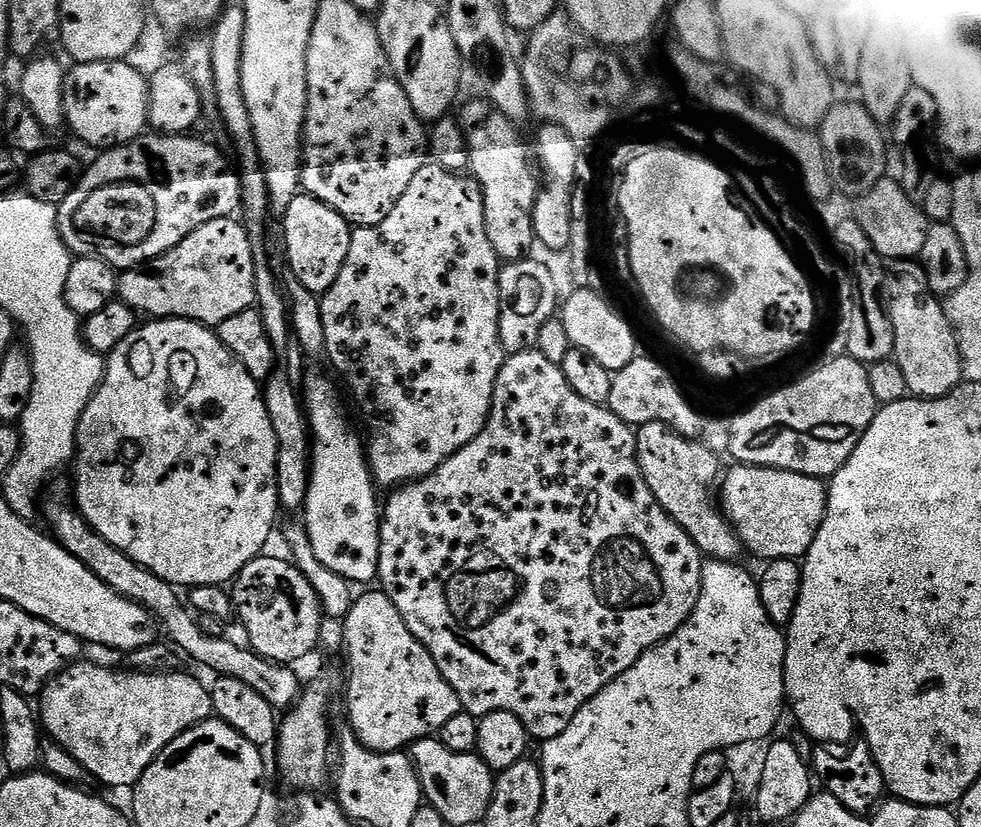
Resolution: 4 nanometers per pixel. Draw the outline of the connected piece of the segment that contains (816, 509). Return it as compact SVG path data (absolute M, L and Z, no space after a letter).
M732 466L732 469L723 477L722 483L719 485L720 488L720 500L719 503L722 505L723 515L726 517L729 524L732 525L732 531L736 533L741 545L745 549L748 548L756 556L761 556L761 561L771 562L773 560L796 560L797 558L803 558L804 555L810 550L810 546L814 542L814 538L818 534L818 530L822 526L824 521L824 515L826 514L826 506L828 505L828 490L823 479L815 476L803 476L802 474L794 474L793 472L787 472L786 470L778 470L777 468L753 468L751 466Z

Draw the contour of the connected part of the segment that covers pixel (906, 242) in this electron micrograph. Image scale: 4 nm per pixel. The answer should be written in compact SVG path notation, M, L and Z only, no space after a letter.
M896 178L879 180L865 196L859 197L854 204L854 219L862 226L876 253L888 262L919 257L930 227L923 207L904 193L903 184Z

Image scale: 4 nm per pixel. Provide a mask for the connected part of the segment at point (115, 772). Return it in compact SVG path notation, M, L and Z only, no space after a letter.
M69 664L44 686L38 697L38 720L43 731L48 732L55 743L61 744L68 753L87 770L89 777L101 780L112 788L131 789L150 762L174 738L186 730L198 726L203 720L213 719L211 691L200 680L184 672L138 672L123 670L111 672L100 664Z

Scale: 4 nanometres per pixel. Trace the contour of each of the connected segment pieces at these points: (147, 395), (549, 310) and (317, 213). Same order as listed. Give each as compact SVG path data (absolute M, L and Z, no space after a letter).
M152 318L144 323L137 326L129 336L122 338L122 342L118 342L118 346L114 346L112 352L107 353L104 380L97 386L96 392L92 396L92 401L86 406L86 410L80 416L80 421L76 423L76 451L74 453L74 465L76 464L76 496L74 492L74 503L80 515L88 521L88 525L98 534L102 534L102 538L106 538L106 542L110 542L118 550L125 552L131 560L138 562L146 570L158 574L158 578L162 578L168 584L173 586L181 586L180 584L188 584L187 586L218 584L224 586L235 580L236 576L246 565L267 549L264 547L267 546L268 539L272 536L272 527L275 526L276 519L278 519L278 513L272 508L272 491L276 488L276 456L272 452L272 448L276 445L276 439L274 438L274 430L268 417L268 411L264 406L262 388L257 380L244 368L244 365L236 357L229 354L224 343L220 341L219 335L211 327L199 324L193 320L178 320L175 318Z
M532 259L513 260L500 269L500 342L508 354L535 349L542 326L546 326L546 322L558 312L556 280L546 265Z
M301 194L294 198L294 202L290 202L286 214L282 217L282 224L284 224L284 248L288 251L287 271L294 274L296 281L307 292L313 294L328 292L330 286L334 286L334 282L346 262L346 254L350 254L353 229L348 221L342 218L342 214L338 214L330 206L323 204L321 200L315 200L313 196L307 194Z

